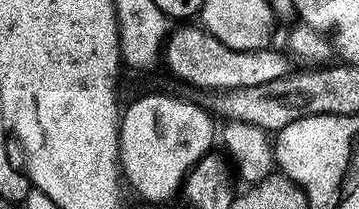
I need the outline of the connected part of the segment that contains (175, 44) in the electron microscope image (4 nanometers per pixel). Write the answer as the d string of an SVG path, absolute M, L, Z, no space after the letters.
M180 25L180 27L169 34L162 52L162 63L168 66L168 71L176 79L189 83L192 87L201 87L201 92L225 91L226 89L238 89L246 85L266 85L266 81L278 81L278 77L286 77L290 70L290 59L283 50L270 51L263 49L259 51L239 51L238 49L227 48L222 41L204 30L200 25Z

